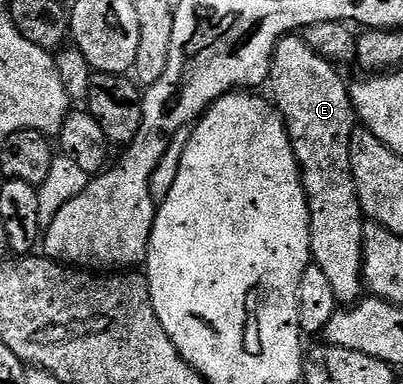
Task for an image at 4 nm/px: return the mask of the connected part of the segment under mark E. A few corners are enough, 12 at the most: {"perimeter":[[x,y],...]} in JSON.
{"perimeter":[[302,36],[271,57],[309,208],[311,261],[364,293],[348,83]]}

